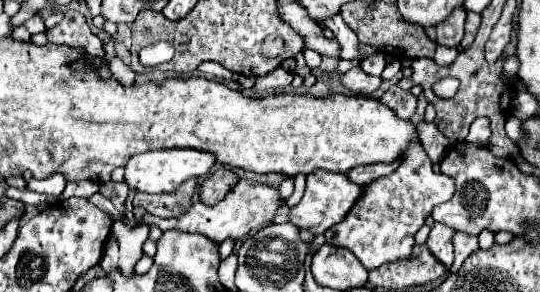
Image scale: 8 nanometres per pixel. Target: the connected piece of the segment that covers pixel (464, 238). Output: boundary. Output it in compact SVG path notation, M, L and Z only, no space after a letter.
M456 232L454 234L454 254L456 254L456 258L454 258L454 264L450 266L450 272L460 270L460 266L464 264L464 260L470 254L474 254L478 248L480 248L478 246L478 236L468 236L464 232Z

